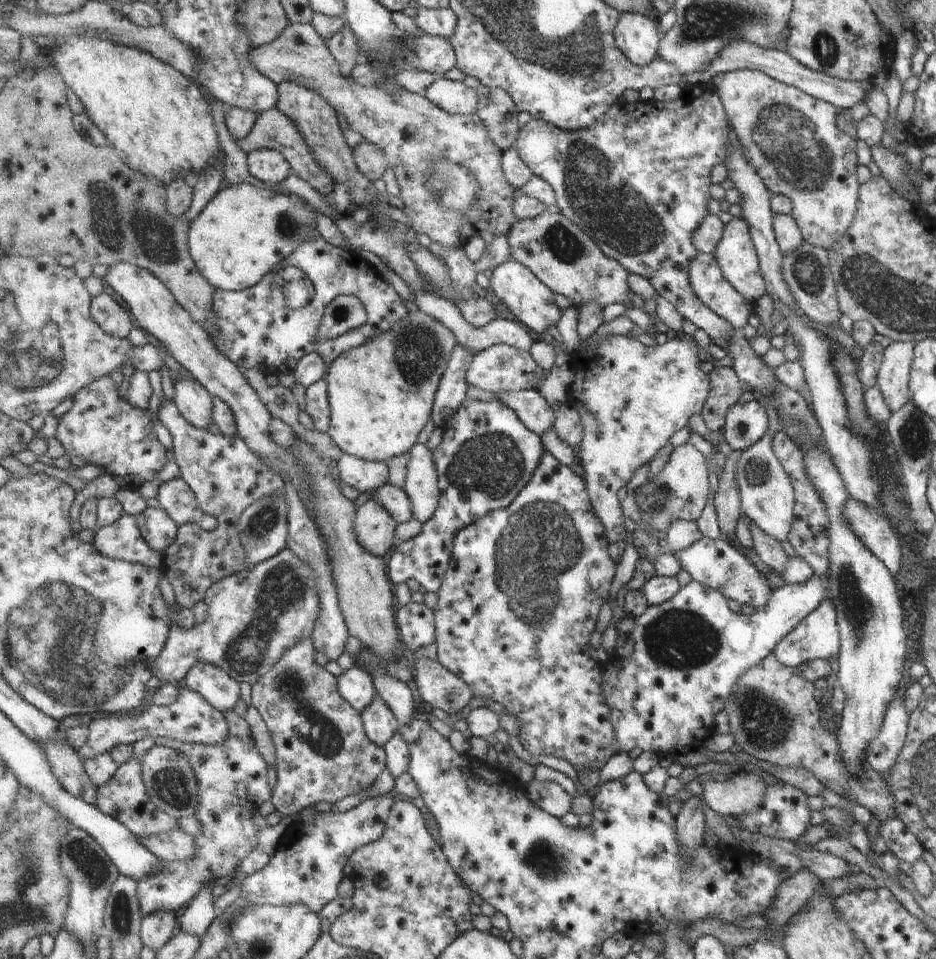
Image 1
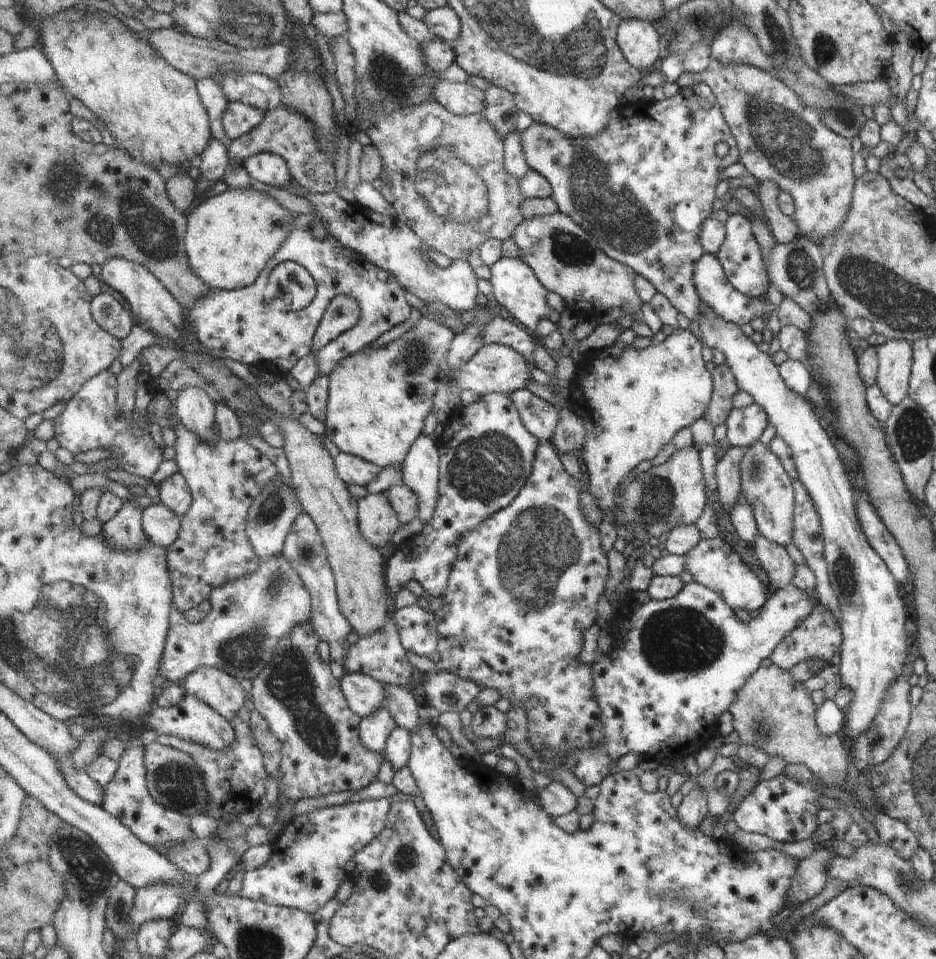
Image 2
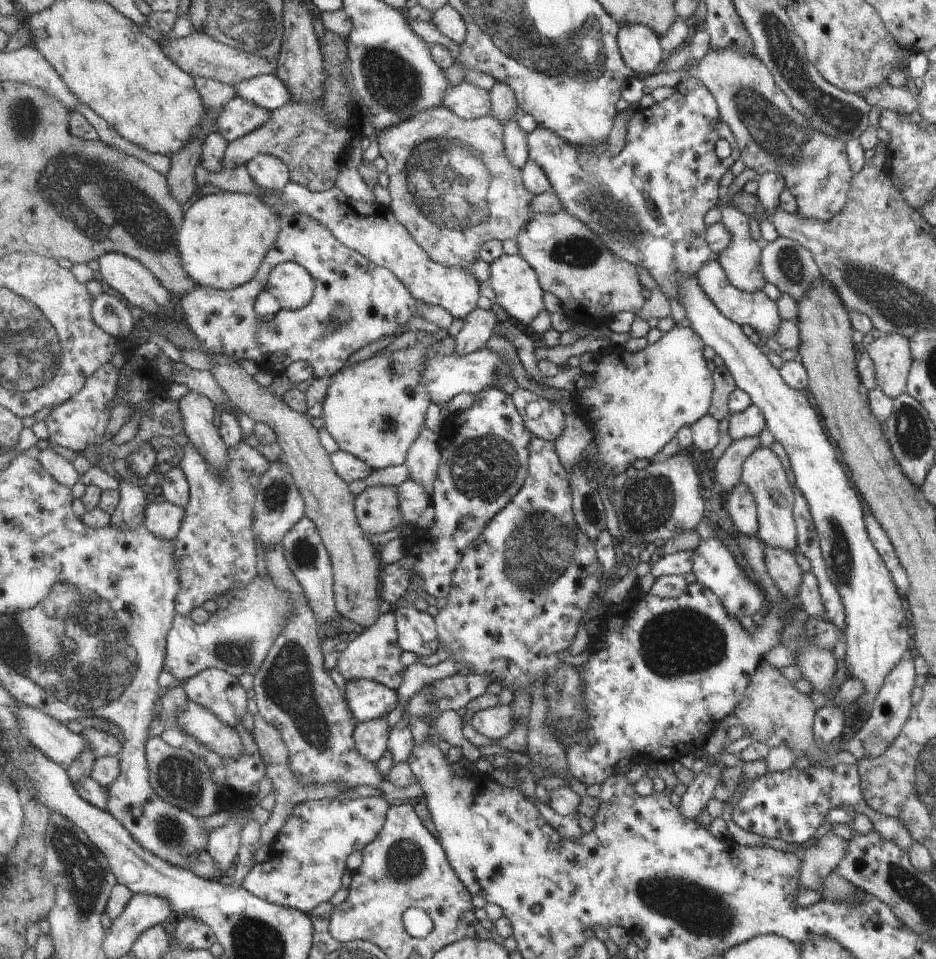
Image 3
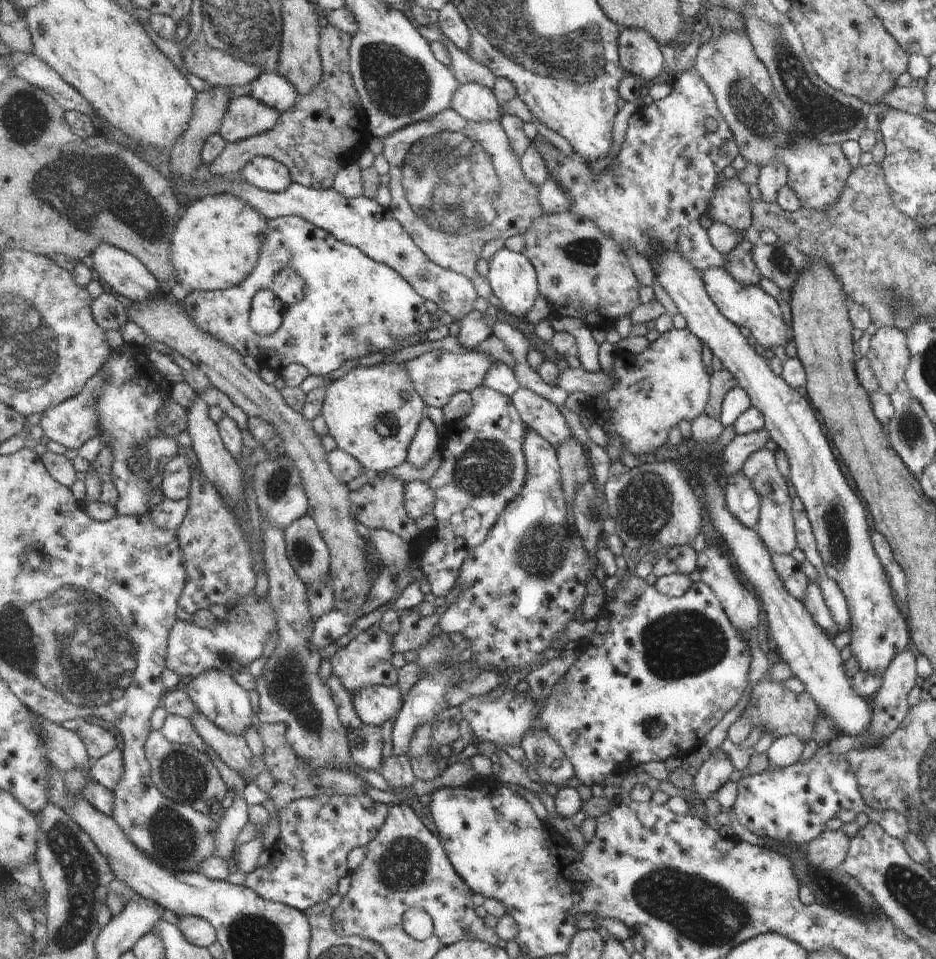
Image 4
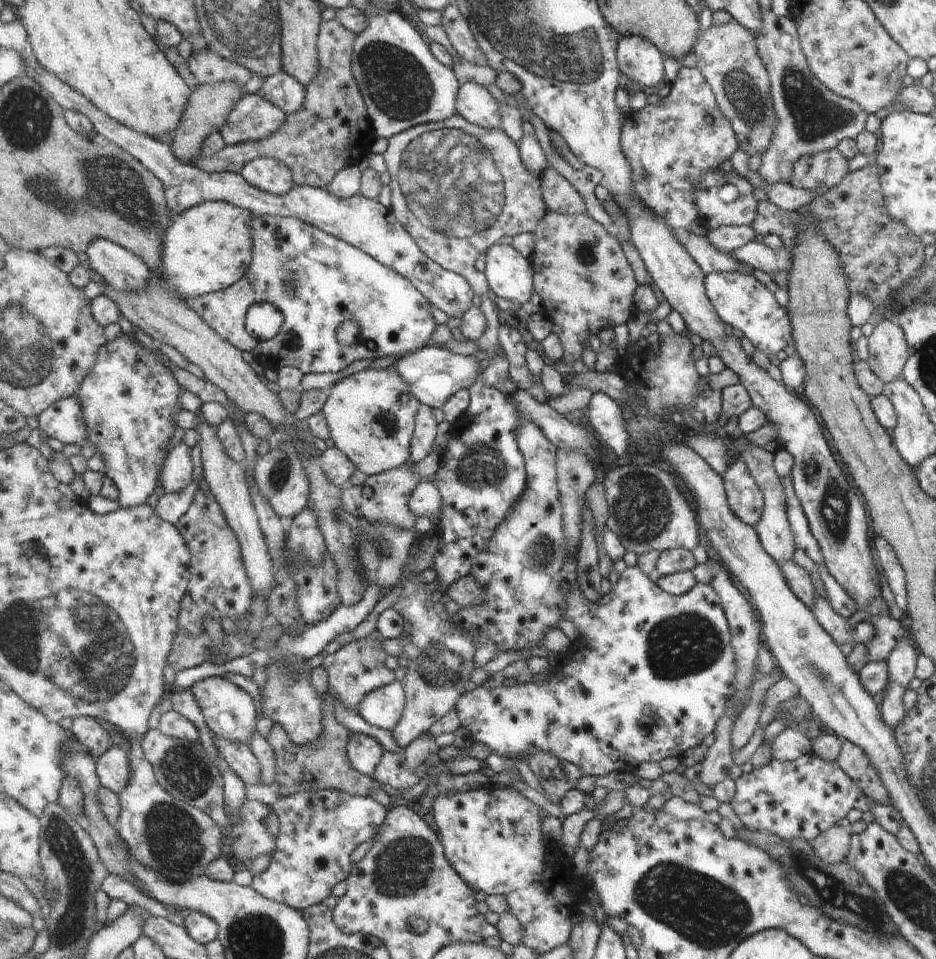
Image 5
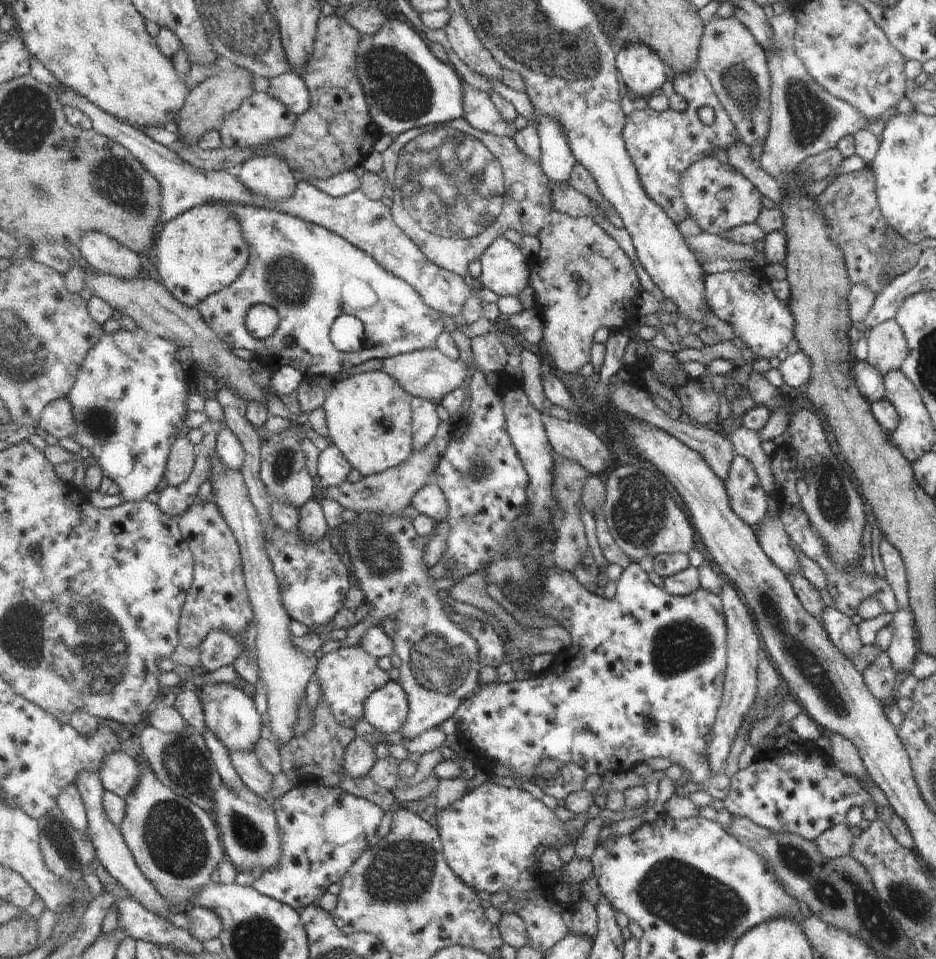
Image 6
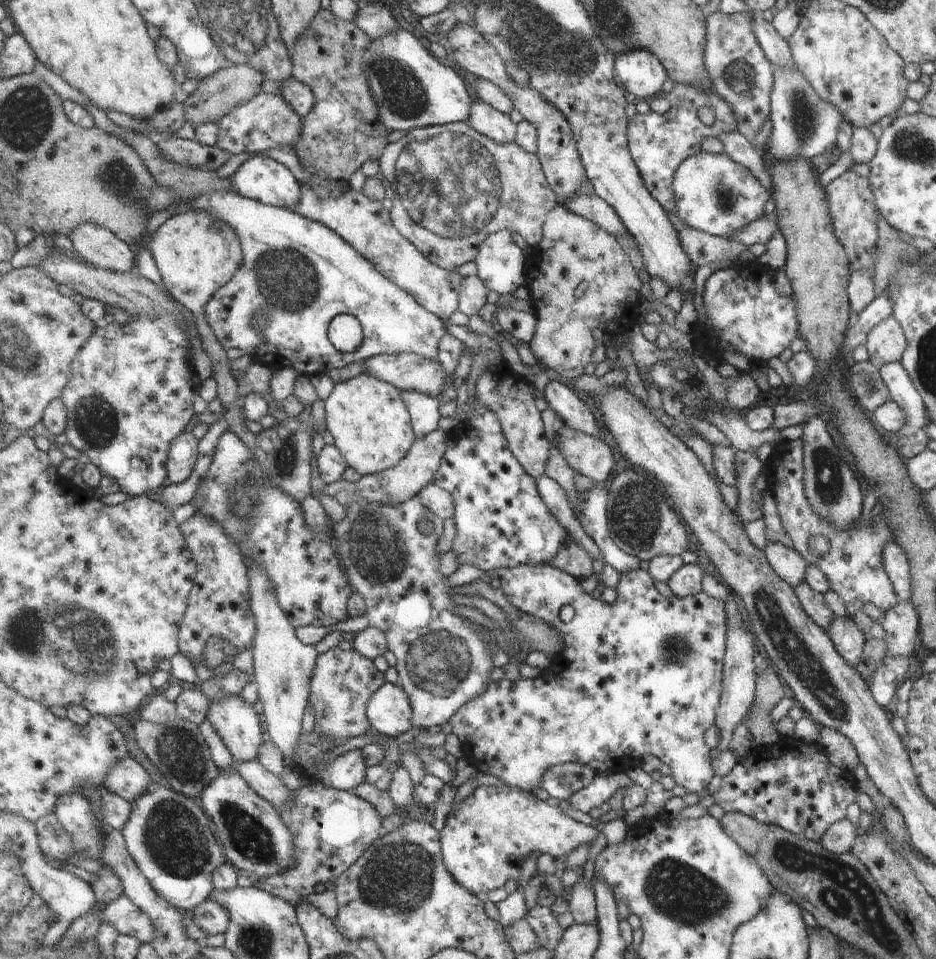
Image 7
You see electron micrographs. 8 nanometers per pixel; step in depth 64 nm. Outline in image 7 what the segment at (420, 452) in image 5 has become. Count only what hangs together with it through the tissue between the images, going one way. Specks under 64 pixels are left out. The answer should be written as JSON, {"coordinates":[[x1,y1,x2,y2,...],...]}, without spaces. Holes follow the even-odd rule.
{"coordinates":[[401,390,401,398,407,404,407,410,410,410,416,438,423,438,439,428,439,399,415,390]]}

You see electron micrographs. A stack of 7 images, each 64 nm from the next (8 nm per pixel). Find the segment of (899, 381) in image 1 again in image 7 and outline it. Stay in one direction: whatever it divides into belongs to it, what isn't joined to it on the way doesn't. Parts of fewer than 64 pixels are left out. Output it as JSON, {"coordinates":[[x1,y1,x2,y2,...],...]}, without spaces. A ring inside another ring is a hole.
{"coordinates":[[893,316,883,318,867,334,865,350,869,355,868,362,875,368,887,362,898,362,905,350,905,340]]}

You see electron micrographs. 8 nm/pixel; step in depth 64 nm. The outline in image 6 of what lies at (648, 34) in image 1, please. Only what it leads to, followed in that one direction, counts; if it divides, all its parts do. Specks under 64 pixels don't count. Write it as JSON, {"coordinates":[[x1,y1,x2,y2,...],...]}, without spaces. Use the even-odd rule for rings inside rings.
{"coordinates":[[629,42,618,47,616,52,616,63,623,82,628,86,631,95,646,96,653,95,655,90,663,90,663,84,667,82,670,69,663,63,662,58,655,50,651,50,647,44,641,42]]}

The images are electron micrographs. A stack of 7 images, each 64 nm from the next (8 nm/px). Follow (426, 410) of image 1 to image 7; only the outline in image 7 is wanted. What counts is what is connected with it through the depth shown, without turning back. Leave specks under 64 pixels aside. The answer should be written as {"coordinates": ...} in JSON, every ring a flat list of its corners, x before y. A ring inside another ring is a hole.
{"coordinates":[[361,373,355,378,336,384,332,393,324,400,326,426,334,440,334,446,341,451,347,465,362,477,373,476,398,466,410,454,416,437,410,410,401,398,401,390,373,374]]}

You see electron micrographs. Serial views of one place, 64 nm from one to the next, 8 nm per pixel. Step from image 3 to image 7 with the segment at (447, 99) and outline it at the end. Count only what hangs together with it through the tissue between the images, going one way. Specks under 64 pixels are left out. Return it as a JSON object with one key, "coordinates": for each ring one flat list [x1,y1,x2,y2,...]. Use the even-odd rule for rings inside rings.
{"coordinates":[[475,95,473,98,473,112,468,124,497,144,517,142,518,124,514,124,508,114,498,112,487,102,477,99]]}

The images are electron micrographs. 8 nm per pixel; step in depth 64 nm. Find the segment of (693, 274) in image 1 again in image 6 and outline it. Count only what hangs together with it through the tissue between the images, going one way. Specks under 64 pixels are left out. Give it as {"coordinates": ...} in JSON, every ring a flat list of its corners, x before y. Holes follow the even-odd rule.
{"coordinates":[[730,271,709,273,705,276,703,286,708,310,731,328,733,339,740,340,752,353,755,360,765,358,769,361,769,359,777,357,777,354,793,340,793,318,791,318,788,305,775,298,763,271,751,272,751,274]]}

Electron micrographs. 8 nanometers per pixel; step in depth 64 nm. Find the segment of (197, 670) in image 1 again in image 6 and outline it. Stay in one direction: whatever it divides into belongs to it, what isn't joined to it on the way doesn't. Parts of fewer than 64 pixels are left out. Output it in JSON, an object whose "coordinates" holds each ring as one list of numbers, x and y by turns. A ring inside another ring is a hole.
{"coordinates":[[205,684,196,689,203,700,206,724,211,732,221,740,229,750,237,752,255,752,257,742,261,740,261,720,257,706,252,698,249,698,243,690,239,690,231,684]]}

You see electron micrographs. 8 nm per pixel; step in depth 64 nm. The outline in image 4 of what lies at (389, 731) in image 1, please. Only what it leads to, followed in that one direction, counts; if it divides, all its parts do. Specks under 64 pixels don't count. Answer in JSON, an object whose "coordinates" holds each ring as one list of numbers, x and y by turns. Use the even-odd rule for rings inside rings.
{"coordinates":[[363,724,350,732,352,755,356,761,366,769,380,771,384,767,383,762,383,734,381,727,371,724]]}

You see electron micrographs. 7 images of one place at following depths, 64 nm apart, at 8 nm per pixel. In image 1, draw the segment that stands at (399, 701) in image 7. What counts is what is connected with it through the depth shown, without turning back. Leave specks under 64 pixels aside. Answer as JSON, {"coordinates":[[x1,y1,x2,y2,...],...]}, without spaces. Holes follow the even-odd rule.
{"coordinates":[[354,666,338,676,338,689,343,698,362,713,378,693,373,679,366,670]]}

